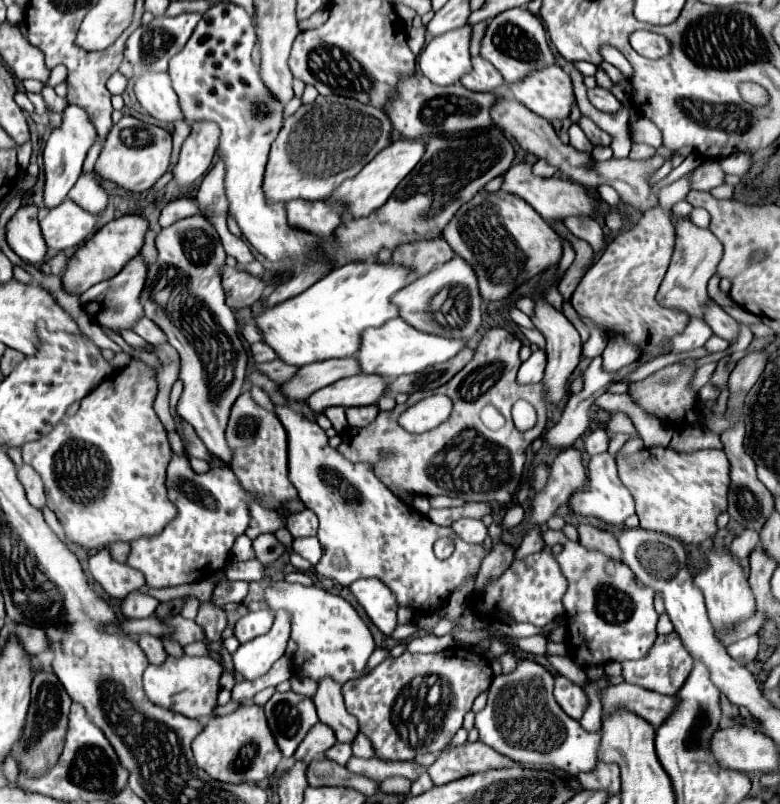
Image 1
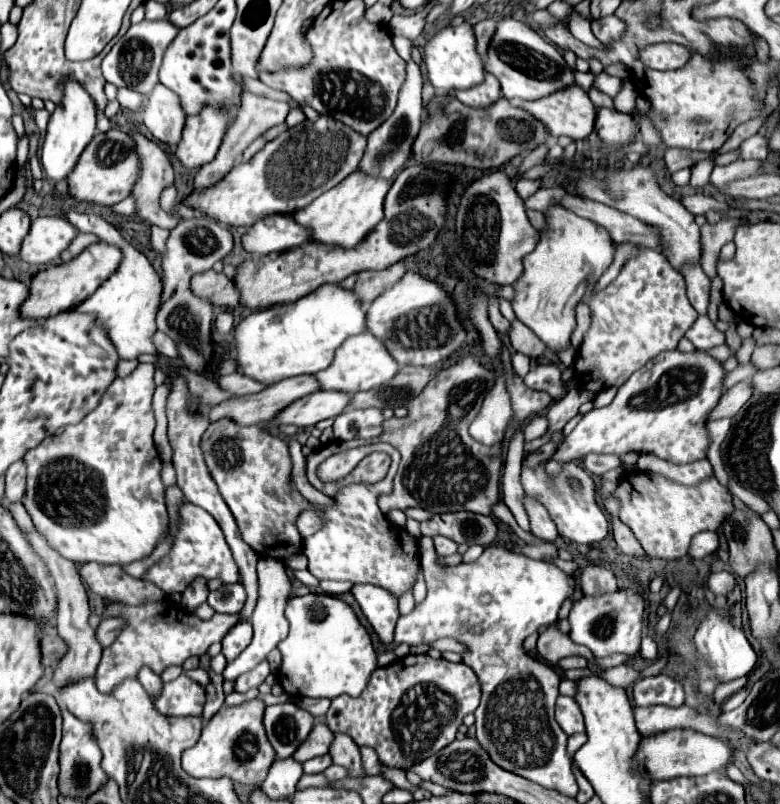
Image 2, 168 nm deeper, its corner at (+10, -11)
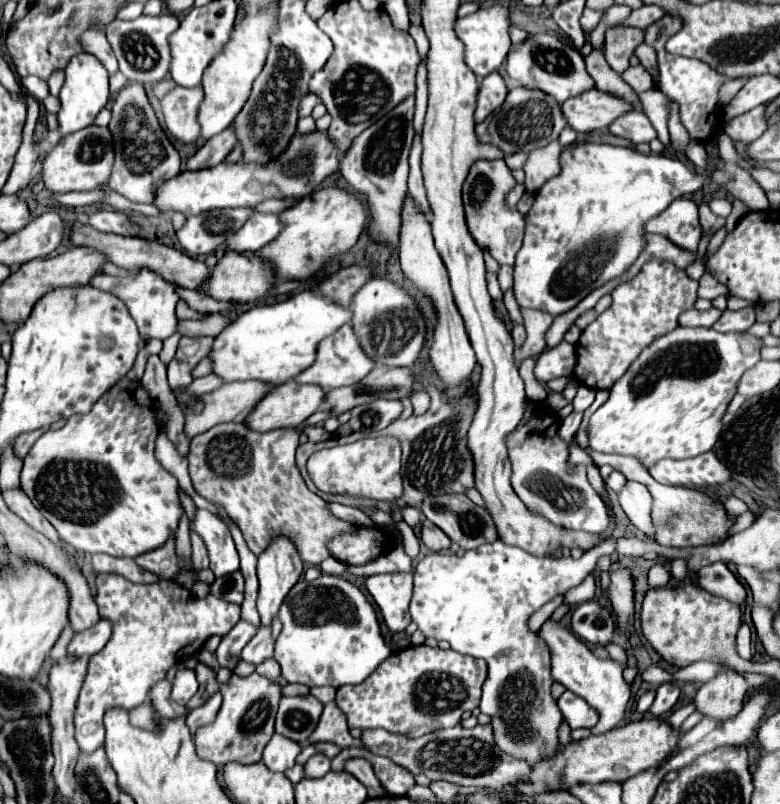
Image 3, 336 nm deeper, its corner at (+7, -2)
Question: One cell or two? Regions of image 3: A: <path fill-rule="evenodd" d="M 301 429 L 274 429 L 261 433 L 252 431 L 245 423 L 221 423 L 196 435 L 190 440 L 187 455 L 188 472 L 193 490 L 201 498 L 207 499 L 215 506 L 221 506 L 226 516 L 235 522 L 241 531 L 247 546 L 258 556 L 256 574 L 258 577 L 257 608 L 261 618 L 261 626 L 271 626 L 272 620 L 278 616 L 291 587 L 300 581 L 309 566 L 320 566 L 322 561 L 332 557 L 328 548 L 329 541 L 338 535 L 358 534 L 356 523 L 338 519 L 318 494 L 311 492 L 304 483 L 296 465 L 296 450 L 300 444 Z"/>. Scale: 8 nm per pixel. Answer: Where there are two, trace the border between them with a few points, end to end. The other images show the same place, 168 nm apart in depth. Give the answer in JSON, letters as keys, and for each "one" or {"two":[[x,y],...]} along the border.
{"A":{"two":[[258,556],[276,534],[282,533],[286,534],[295,543],[300,558],[307,566]]}}

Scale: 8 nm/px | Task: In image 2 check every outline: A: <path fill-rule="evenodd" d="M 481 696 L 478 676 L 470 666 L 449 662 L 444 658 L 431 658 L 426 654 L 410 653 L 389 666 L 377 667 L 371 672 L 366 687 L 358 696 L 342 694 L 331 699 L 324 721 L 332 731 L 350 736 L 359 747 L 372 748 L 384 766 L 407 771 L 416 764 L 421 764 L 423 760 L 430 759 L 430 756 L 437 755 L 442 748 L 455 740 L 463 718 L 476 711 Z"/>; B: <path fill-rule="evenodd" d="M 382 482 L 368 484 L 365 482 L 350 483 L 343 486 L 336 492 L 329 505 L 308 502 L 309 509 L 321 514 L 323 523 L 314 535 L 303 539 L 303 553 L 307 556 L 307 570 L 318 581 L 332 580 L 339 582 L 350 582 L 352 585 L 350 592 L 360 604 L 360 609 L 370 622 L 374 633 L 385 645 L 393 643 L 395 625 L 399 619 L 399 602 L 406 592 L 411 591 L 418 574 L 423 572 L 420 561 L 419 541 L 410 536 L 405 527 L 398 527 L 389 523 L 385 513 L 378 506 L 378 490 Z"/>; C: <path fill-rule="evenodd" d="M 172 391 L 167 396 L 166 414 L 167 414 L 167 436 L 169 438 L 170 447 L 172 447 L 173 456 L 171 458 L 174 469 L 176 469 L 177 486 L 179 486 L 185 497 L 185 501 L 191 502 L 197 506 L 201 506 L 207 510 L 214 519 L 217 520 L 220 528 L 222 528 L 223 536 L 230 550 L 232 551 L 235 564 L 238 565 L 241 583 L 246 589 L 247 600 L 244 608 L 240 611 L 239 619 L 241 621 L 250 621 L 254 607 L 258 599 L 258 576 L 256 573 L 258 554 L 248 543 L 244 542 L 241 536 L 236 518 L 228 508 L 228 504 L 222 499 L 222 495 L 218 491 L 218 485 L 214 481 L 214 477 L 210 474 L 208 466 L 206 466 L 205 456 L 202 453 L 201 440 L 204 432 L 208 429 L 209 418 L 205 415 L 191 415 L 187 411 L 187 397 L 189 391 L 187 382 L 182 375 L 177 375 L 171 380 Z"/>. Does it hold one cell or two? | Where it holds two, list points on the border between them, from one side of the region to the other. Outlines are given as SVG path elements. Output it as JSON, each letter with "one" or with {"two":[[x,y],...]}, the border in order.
{"A":"one","B":{"two":[[353,584],[360,582],[375,584],[383,587],[397,599]]},"C":"one"}

